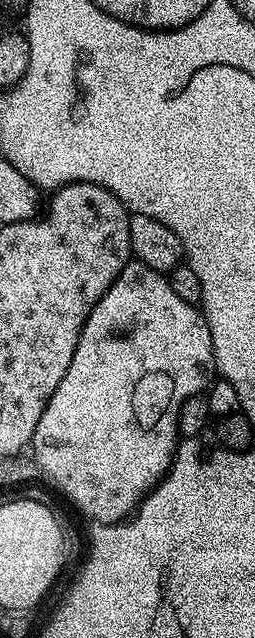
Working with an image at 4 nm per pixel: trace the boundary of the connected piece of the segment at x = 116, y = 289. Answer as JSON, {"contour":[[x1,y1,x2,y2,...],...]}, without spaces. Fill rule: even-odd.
{"contour":[[131,259,130,263,124,266,124,270,120,270,116,282,112,282,104,298,100,298,100,302,96,302,90,309,80,338,76,342,76,354,72,354,72,363,69,364,68,370,64,370,64,378,60,378,60,386,56,386,48,406,44,406,44,414,40,414,40,422,36,422,32,456,38,461,45,479,50,479,84,515,91,516,89,518,91,521,100,524,117,524,119,520,127,519,141,504,142,499,169,472,171,464,175,463,174,447,180,443,178,434,180,406,184,406,184,402,190,396,199,395,207,387,206,375,212,372,213,362,212,334,206,325,206,317,195,305,184,302,184,298,180,298,172,291,170,281,163,273,144,266,139,260]]}

